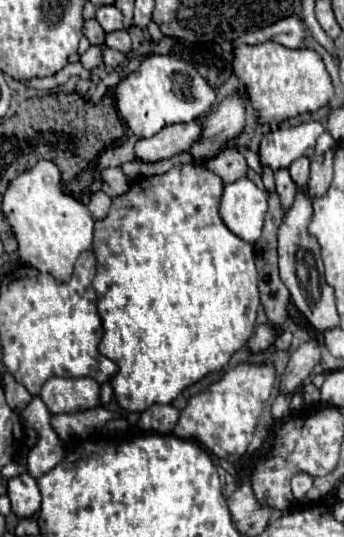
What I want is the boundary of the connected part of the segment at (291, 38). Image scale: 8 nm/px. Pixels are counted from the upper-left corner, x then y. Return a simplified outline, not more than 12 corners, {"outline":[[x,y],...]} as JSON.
{"outline":[[288,16],[242,36],[231,44],[276,42],[290,50],[304,48],[302,18]]}

